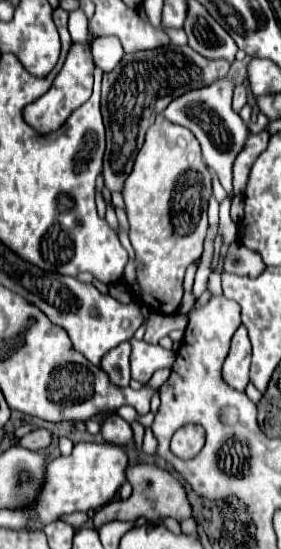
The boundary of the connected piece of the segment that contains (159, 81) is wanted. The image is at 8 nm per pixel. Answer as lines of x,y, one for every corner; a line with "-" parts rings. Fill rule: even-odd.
167,44
157,50
125,54
113,72
103,74
101,114
107,132
107,150
103,158
105,186
111,192
121,192
121,186
125,184
125,178
135,162
137,150
143,146
145,132
157,114
161,114
177,96
189,90
205,88
215,80
225,78
227,72
229,64
225,60
207,60
195,50
189,50
189,46

